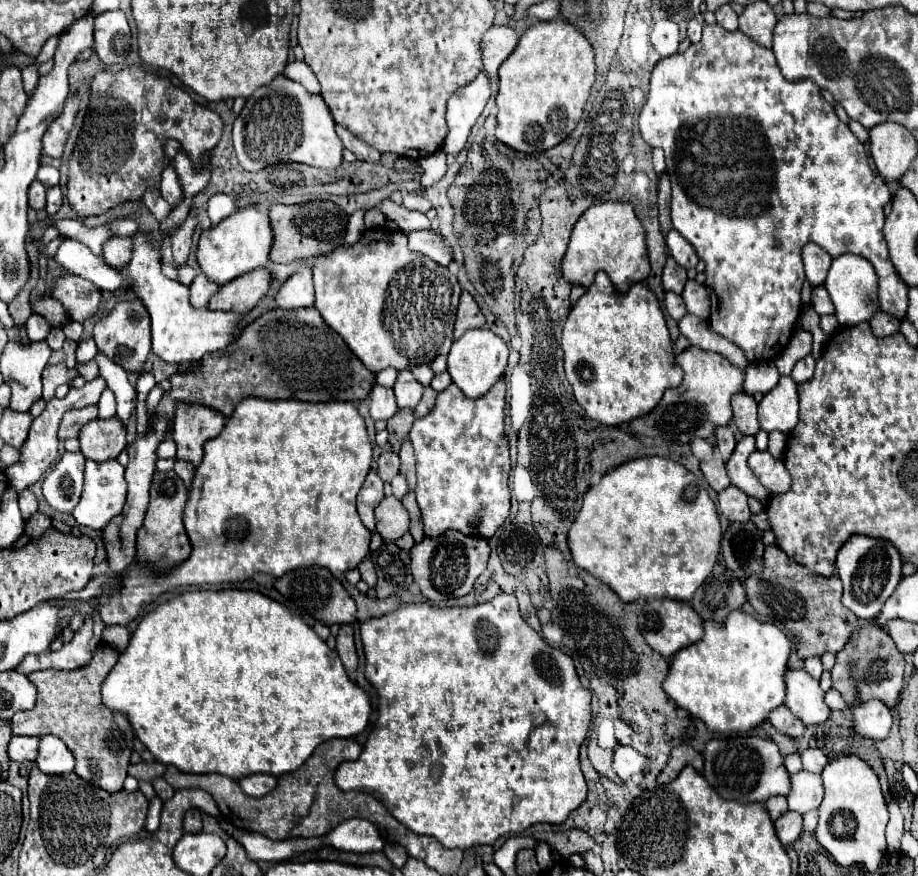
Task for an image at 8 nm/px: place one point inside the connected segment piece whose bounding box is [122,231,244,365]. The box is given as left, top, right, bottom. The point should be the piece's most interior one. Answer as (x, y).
(181, 333)

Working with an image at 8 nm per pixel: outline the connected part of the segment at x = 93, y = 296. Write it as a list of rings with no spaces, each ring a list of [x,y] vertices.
[[[60,275],[50,289],[50,297],[62,303],[70,321],[84,323],[98,313],[102,303],[102,289],[84,277]]]

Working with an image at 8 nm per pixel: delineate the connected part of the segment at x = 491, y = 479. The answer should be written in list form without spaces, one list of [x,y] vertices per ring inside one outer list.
[[[504,379],[482,399],[468,399],[452,383],[436,395],[430,413],[414,421],[410,431],[418,467],[418,485],[414,493],[426,537],[438,537],[454,529],[470,537],[490,539],[506,521],[511,509],[511,459],[504,431],[504,397]]]

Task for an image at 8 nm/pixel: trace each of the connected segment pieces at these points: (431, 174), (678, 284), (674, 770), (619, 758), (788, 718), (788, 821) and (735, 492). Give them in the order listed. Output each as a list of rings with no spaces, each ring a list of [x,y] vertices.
[[[438,149],[436,153],[432,153],[430,157],[426,157],[424,161],[418,161],[424,175],[420,179],[420,187],[428,187],[432,183],[436,183],[444,173],[446,173],[446,153],[442,149]]]
[[[670,257],[664,265],[664,273],[662,273],[662,285],[666,291],[672,291],[672,293],[682,293],[684,289],[684,283],[686,283],[686,269],[676,265],[676,261]]]
[[[676,745],[670,753],[666,767],[658,775],[658,783],[670,783],[686,765],[692,765],[696,771],[702,771],[702,755],[694,751],[690,745]]]
[[[620,745],[614,753],[614,771],[624,783],[642,783],[646,773],[650,773],[650,759],[632,747]]]
[[[780,705],[778,709],[774,709],[772,713],[770,713],[770,723],[780,731],[780,733],[784,733],[784,735],[790,735],[790,737],[800,737],[802,733],[804,733],[804,723],[798,719],[798,717],[794,717],[792,713],[790,713],[790,709],[786,709],[786,705]]]
[[[788,811],[786,815],[782,815],[782,817],[774,823],[774,827],[776,827],[776,833],[778,833],[780,843],[782,843],[784,847],[788,847],[788,845],[792,845],[792,843],[800,837],[800,833],[802,833],[802,815]]]
[[[734,485],[718,493],[718,505],[728,521],[748,521],[752,517],[748,507],[748,495]]]

